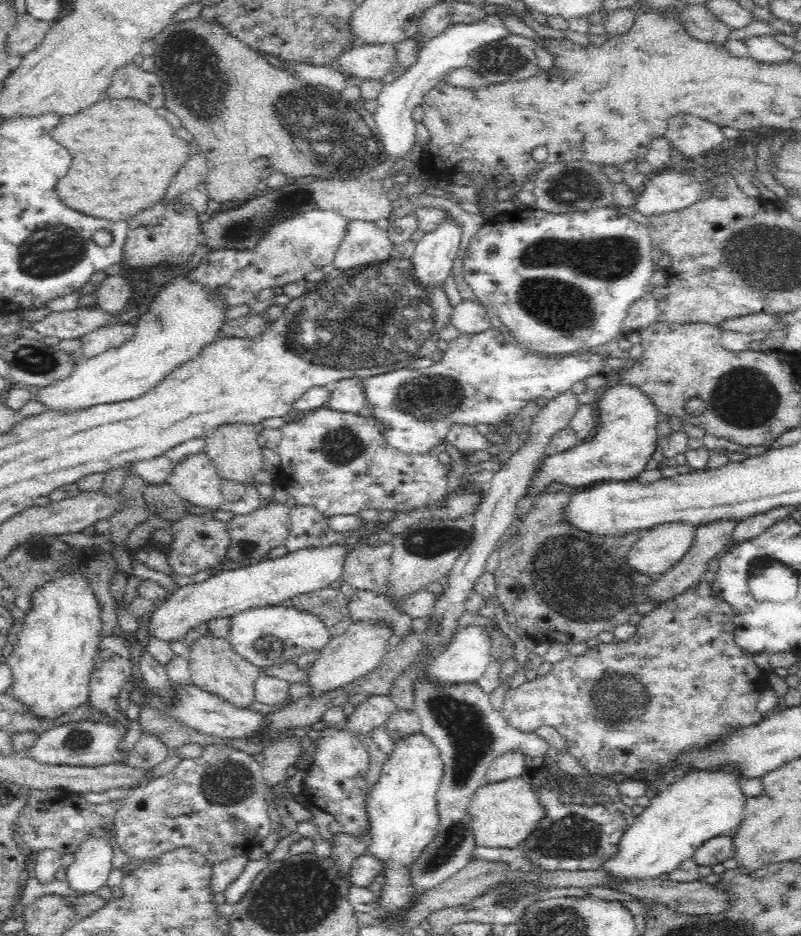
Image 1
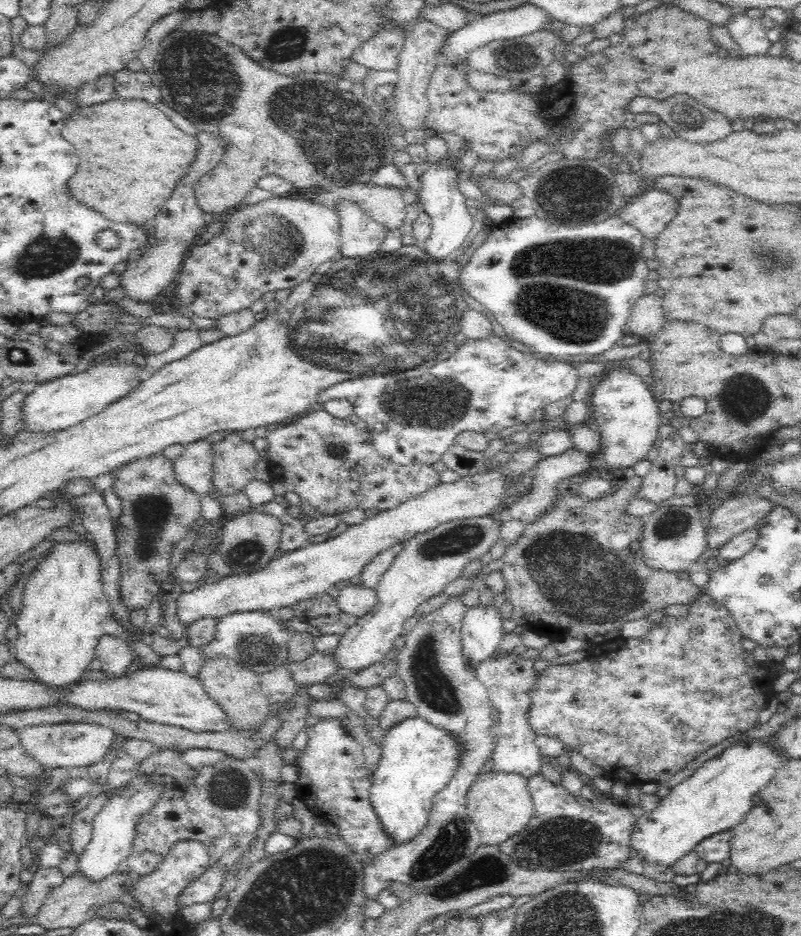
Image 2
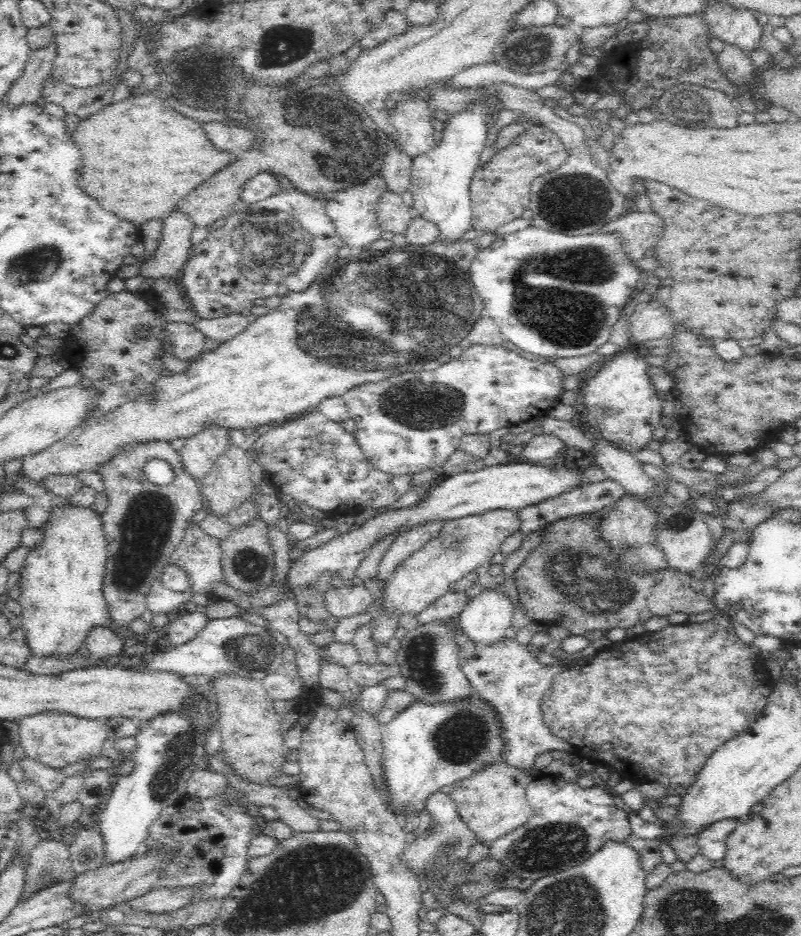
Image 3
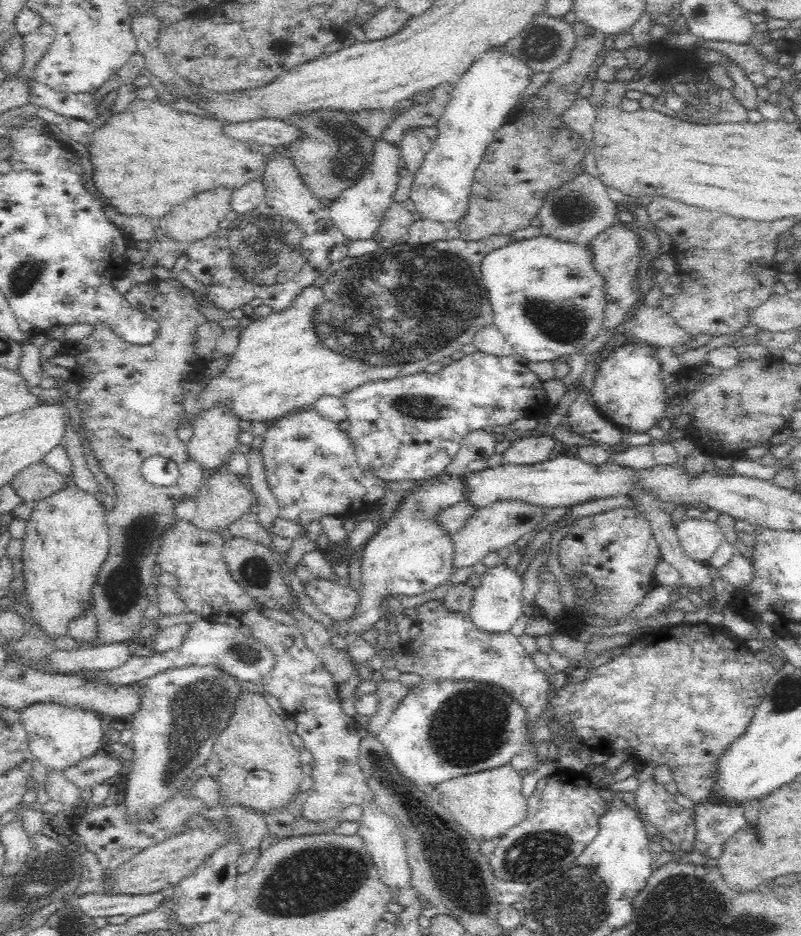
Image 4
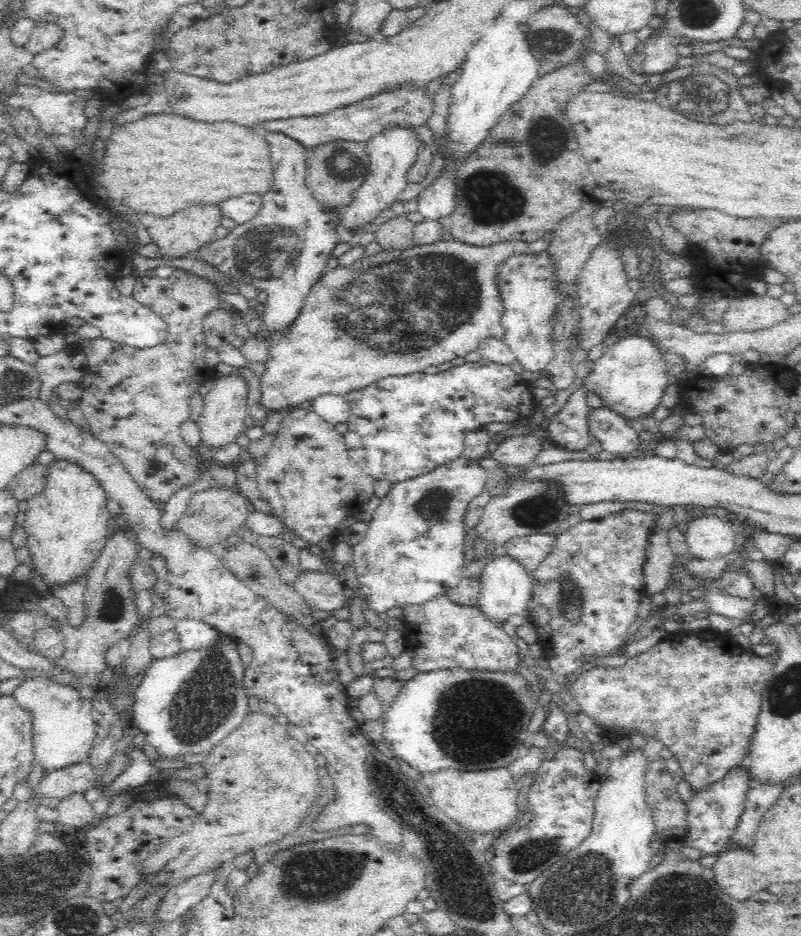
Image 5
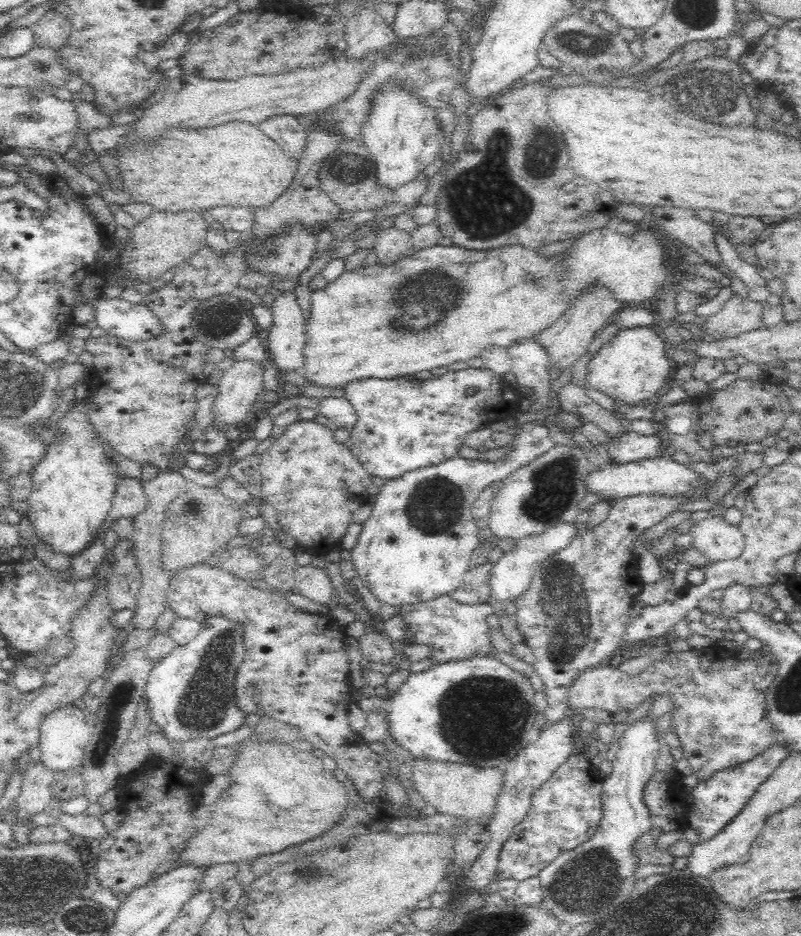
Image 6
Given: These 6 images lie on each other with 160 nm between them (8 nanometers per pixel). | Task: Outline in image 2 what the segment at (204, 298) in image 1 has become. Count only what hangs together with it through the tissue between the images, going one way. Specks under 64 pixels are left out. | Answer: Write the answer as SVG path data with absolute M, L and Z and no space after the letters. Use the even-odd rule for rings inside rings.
M108 359L96 367L89 367L86 372L80 370L76 375L63 375L62 378L57 379L48 384L38 385L29 394L26 395L23 406L21 407L21 414L19 419L22 423L20 431L32 431L36 435L53 435L55 432L66 430L73 427L75 424L102 412L109 404L124 398L136 386L136 378L144 375L140 367L129 366L118 363L116 359Z

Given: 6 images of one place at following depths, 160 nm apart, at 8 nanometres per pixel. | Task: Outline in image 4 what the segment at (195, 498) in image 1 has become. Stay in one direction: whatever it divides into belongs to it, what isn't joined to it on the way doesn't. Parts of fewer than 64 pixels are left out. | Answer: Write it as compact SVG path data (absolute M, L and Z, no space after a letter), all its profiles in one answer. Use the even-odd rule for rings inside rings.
M229 400L202 410L194 418L194 434L187 442L189 455L207 473L219 468L228 454L236 451L240 422Z

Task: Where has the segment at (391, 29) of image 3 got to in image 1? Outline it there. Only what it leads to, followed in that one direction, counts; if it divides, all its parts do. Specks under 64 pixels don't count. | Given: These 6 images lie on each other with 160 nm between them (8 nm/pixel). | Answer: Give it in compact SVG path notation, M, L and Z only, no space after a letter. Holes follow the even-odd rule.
M397 44L356 45L338 57L339 72L354 79L381 81L398 65Z

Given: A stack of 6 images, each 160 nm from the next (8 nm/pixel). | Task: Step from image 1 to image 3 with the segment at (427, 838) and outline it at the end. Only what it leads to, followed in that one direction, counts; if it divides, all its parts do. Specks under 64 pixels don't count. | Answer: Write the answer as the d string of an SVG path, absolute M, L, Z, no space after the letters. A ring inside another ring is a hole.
M475 694L466 699L451 699L436 703L415 700L402 709L394 718L383 725L383 779L391 798L391 806L397 812L414 814L425 808L426 797L437 794L442 786L454 784L480 772L484 767L501 760L505 751L506 738L503 738L503 728L499 722L499 712L486 700Z

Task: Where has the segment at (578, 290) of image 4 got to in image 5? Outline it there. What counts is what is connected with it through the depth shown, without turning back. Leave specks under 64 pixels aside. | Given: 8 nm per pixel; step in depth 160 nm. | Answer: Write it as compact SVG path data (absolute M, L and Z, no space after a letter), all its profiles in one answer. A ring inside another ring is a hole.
M544 251L538 256L512 255L512 260L506 260L498 274L498 286L506 308L504 316L501 316L501 323L505 328L502 341L510 348L524 370L536 372L539 376L548 371L548 364L555 357L550 335L552 334L550 318L554 314L554 306L562 300L562 292L554 290L557 285L552 259Z

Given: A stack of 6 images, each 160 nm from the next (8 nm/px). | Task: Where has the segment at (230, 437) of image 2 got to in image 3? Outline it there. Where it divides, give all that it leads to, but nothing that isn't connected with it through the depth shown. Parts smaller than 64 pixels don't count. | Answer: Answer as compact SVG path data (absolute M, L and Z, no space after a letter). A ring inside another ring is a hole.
M232 444L225 453L222 453L216 464L206 477L200 480L201 496L204 500L203 508L208 514L216 517L225 517L238 505L241 505L248 498L252 498L253 484L251 480L249 452L246 452L238 445Z

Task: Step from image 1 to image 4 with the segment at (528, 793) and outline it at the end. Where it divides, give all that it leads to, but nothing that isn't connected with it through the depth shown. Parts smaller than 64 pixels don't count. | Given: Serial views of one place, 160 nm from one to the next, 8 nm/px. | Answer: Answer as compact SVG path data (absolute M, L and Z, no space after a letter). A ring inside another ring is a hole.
M508 763L474 774L454 776L436 784L434 790L439 794L439 804L452 813L468 835L482 842L500 838L509 828L520 824L526 818L527 801L520 791L522 780L518 771Z

